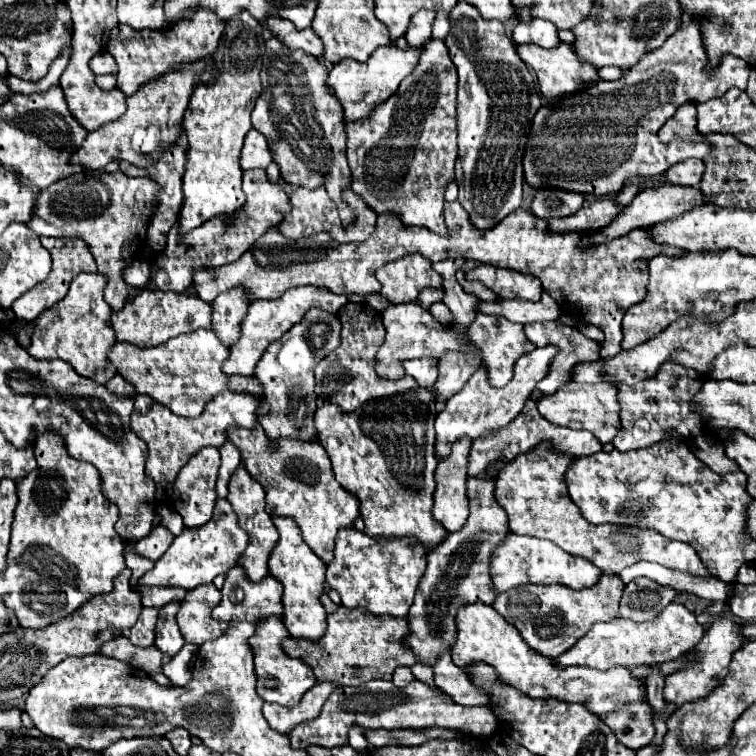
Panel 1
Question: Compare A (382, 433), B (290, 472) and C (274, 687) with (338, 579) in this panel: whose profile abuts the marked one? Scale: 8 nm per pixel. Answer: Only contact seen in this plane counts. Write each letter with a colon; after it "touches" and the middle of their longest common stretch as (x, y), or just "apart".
A: touches (395, 538)
B: touches (334, 541)
C: apart

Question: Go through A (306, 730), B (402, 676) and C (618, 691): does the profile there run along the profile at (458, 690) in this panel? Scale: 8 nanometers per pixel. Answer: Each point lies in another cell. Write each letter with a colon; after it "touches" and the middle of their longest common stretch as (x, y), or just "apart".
A: touches (459, 702)
B: apart
C: touches (453, 661)

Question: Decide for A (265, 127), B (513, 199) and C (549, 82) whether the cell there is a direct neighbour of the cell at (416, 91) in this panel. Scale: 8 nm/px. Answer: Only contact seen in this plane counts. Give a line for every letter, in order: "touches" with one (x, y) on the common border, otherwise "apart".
A: touches (346, 155)
B: touches (456, 104)
C: apart

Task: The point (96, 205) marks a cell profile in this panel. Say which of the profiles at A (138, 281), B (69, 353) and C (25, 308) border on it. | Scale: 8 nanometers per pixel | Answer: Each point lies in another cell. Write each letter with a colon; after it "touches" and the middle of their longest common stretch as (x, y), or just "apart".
A: touches (126, 281)
B: touches (104, 290)
C: touches (81, 240)

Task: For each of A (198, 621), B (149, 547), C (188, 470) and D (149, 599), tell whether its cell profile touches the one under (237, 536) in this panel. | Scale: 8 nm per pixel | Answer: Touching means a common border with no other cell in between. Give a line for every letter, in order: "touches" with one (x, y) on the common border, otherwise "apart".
A: touches (199, 585)
B: touches (166, 550)
C: touches (207, 521)
D: touches (164, 586)

